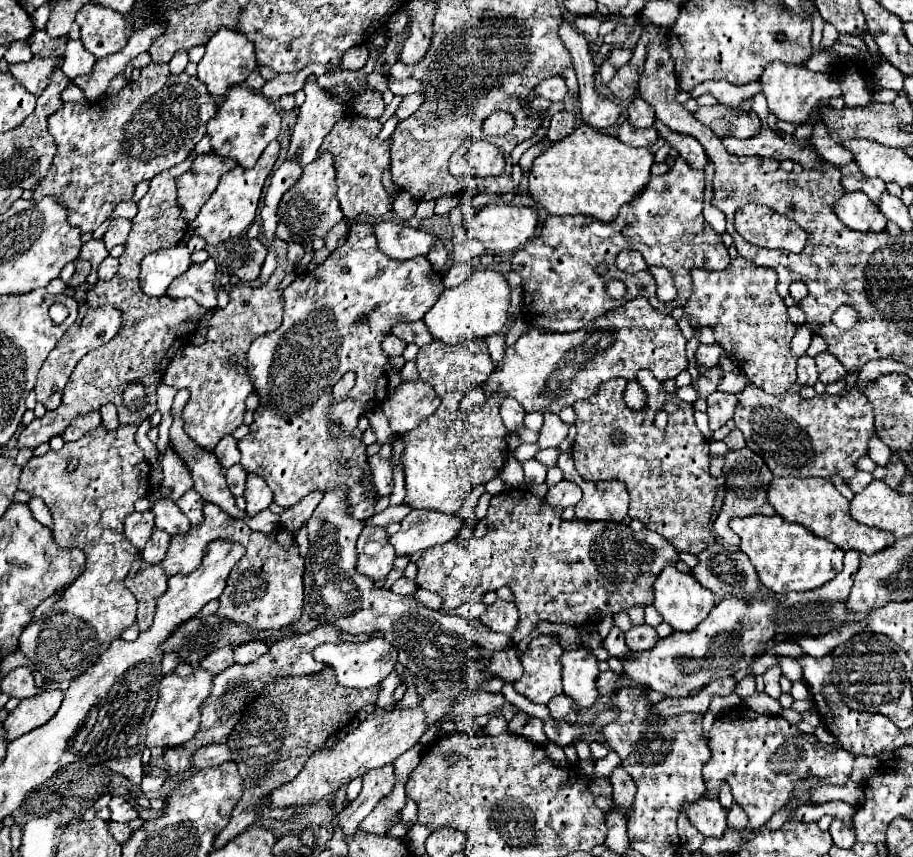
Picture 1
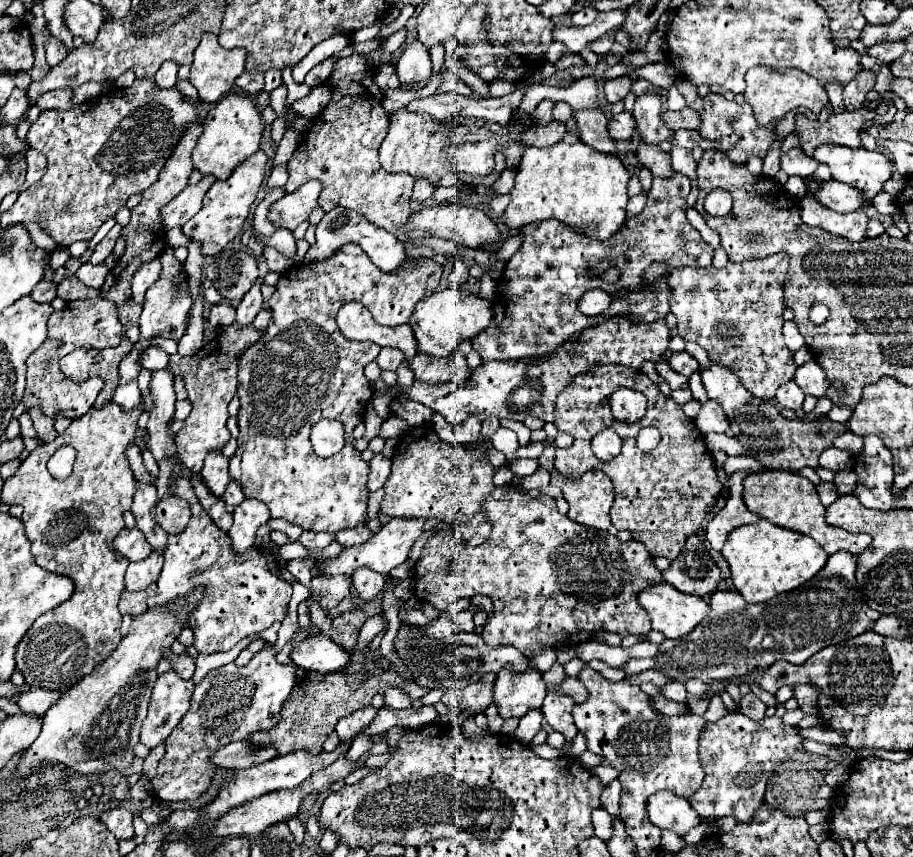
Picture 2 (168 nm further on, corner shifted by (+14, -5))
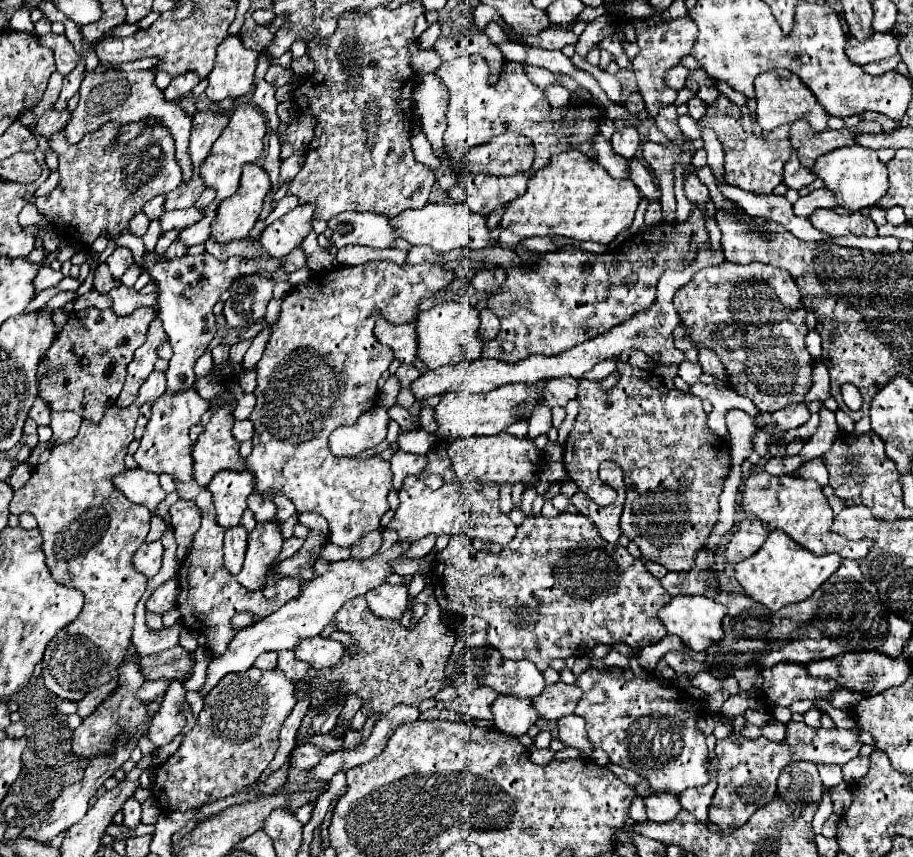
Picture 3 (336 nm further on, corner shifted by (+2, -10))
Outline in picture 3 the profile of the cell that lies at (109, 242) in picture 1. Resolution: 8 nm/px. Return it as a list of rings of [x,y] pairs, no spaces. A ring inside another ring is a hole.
[[[117,247],[117,249],[107,257],[105,263],[109,265],[113,279],[119,281],[119,279],[123,277],[123,273],[129,269],[129,265],[133,265],[135,261],[133,261],[133,255],[131,255],[129,249],[125,249],[125,247]]]

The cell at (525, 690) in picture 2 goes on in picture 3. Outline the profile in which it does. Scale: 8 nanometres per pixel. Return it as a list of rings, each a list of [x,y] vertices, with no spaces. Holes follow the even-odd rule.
[[[499,695],[491,705],[491,713],[495,729],[511,737],[525,735],[537,721],[537,711],[533,711],[531,701],[521,701],[511,695]]]

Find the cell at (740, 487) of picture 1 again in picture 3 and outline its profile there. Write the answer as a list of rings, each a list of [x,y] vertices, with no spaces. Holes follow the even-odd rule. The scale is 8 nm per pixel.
[[[747,515],[747,517],[739,523],[737,533],[733,533],[731,539],[729,539],[729,545],[727,545],[727,549],[725,549],[727,561],[729,561],[731,565],[737,565],[739,561],[743,561],[743,559],[747,559],[749,555],[757,553],[759,547],[765,543],[767,535],[769,535],[769,531],[767,531],[761,523],[757,523],[757,519],[753,519],[753,517]]]

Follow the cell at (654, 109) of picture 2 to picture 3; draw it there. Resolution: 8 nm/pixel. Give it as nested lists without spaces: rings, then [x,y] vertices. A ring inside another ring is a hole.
[[[689,15],[679,17],[679,19],[671,19],[671,21],[663,21],[661,25],[653,25],[653,27],[647,25],[645,19],[629,19],[629,23],[635,27],[637,45],[639,45],[639,53],[631,61],[635,77],[637,77],[639,93],[643,97],[643,101],[645,101],[645,107],[647,107],[649,115],[655,117],[661,107],[673,105],[675,99],[677,99],[677,91],[665,85],[665,75],[683,57],[687,57],[691,53],[693,43],[697,41],[697,25],[693,23],[693,19]]]

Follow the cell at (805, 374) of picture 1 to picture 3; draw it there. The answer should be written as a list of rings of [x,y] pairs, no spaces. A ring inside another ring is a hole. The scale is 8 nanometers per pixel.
[[[805,403],[801,405],[789,405],[781,411],[773,413],[773,425],[781,431],[789,431],[789,429],[797,429],[803,423],[807,423],[807,419],[811,417],[811,413],[807,411]]]

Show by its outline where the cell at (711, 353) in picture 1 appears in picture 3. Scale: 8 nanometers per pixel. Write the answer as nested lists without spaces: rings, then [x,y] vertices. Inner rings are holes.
[[[683,361],[681,365],[679,365],[679,377],[685,381],[685,383],[689,383],[689,385],[693,385],[693,383],[697,383],[699,381],[699,375],[703,373],[701,371],[701,365],[699,363],[691,363],[691,361]]]

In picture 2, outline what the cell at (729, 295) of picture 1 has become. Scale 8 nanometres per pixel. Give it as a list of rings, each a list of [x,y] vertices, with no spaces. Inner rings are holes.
[[[777,252],[777,254],[773,254],[773,256],[765,258],[765,260],[753,260],[753,262],[741,262],[741,264],[729,262],[725,268],[713,268],[713,266],[709,266],[709,268],[673,268],[673,270],[671,270],[671,276],[669,276],[669,286],[673,288],[671,312],[673,312],[675,318],[677,318],[677,332],[679,332],[679,336],[681,336],[685,342],[697,342],[701,348],[705,348],[707,354],[709,354],[709,358],[711,358],[715,364],[721,364],[721,366],[733,370],[733,372],[737,374],[737,378],[741,380],[741,384],[743,384],[753,396],[757,396],[757,398],[761,398],[761,400],[773,400],[777,388],[779,388],[783,382],[791,380],[793,374],[795,374],[795,370],[797,370],[797,364],[793,362],[793,352],[787,350],[785,340],[783,340],[783,334],[781,334],[783,310],[785,310],[781,288],[783,288],[783,280],[785,280],[787,268],[789,268],[789,256],[787,256],[785,252]]]

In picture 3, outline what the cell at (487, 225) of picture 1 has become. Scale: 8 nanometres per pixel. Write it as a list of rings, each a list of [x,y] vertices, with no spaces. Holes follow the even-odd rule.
[[[427,203],[423,209],[405,209],[401,211],[401,215],[391,217],[389,225],[395,229],[397,237],[403,237],[411,245],[429,245],[437,253],[459,249],[459,247],[481,249],[489,241],[489,229],[485,225],[485,219],[473,213],[463,203],[455,203],[455,205]]]

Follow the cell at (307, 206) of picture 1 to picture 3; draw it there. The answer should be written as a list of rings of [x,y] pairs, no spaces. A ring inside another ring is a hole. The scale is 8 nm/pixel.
[[[299,205],[285,217],[269,225],[259,239],[259,245],[271,257],[285,257],[295,247],[299,247],[301,241],[311,233],[311,223],[313,223],[313,207]]]

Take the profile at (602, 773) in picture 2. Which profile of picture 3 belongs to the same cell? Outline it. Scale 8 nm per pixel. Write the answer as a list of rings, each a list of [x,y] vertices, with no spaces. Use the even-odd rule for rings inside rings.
[[[637,797],[631,805],[631,819],[635,823],[645,823],[647,821],[647,813],[645,813],[645,807],[643,807],[643,799]]]

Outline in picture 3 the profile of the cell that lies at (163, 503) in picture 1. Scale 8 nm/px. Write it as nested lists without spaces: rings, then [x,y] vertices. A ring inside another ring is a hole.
[[[139,467],[125,469],[123,473],[113,477],[113,485],[133,503],[147,507],[151,513],[157,511],[157,505],[165,499],[165,491],[159,485],[159,477],[155,473],[143,471]]]

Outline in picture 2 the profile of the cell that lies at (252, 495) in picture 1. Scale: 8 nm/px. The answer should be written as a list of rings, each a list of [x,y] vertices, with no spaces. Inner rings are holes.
[[[245,498],[245,502],[241,502],[235,508],[235,522],[227,532],[231,536],[233,548],[237,552],[245,552],[247,548],[255,546],[255,532],[267,520],[269,520],[269,510],[265,502],[257,502],[255,498]]]

